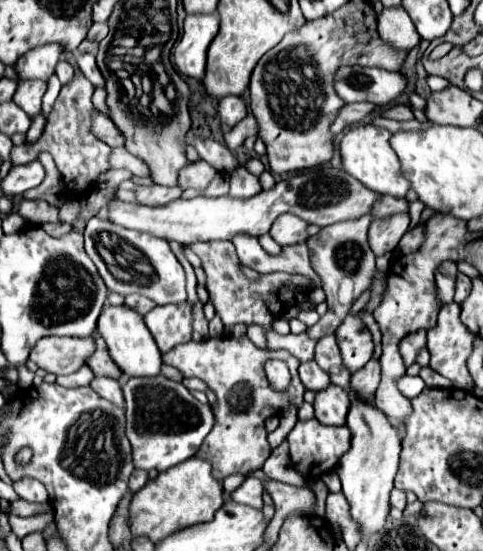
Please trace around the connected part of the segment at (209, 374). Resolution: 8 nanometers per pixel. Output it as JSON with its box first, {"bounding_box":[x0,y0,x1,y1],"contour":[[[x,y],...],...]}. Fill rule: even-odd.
{"bounding_box":[162,336,304,480],"contour":[[[222,336],[222,338],[208,338],[204,342],[192,340],[166,352],[162,356],[162,362],[178,368],[184,378],[204,380],[218,398],[218,406],[214,408],[214,416],[216,416],[214,430],[210,430],[206,442],[202,442],[196,454],[196,458],[208,460],[212,464],[212,472],[218,480],[224,480],[234,472],[246,476],[250,470],[260,470],[272,452],[266,440],[264,420],[278,414],[282,408],[286,408],[288,402],[294,402],[296,406],[302,404],[304,386],[298,378],[300,362],[286,350],[272,352],[272,350],[256,348],[248,336],[240,336],[240,338]],[[270,358],[278,358],[288,364],[292,382],[286,390],[274,390],[270,386],[264,372],[264,364]]]}

